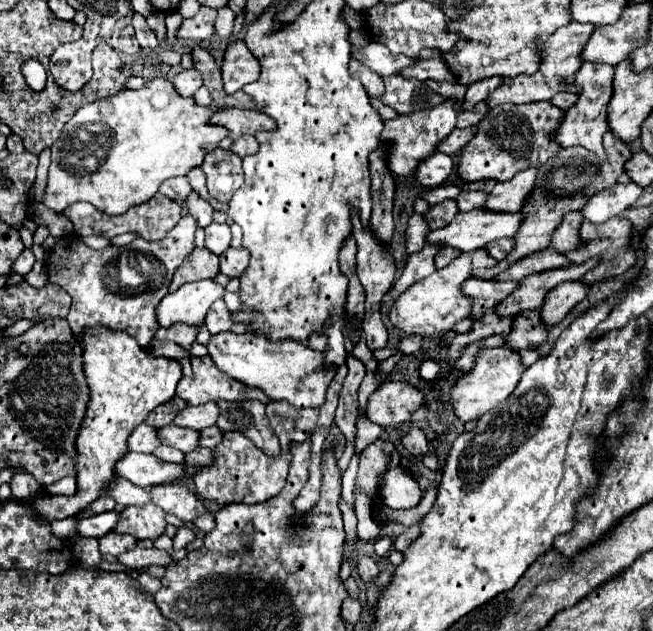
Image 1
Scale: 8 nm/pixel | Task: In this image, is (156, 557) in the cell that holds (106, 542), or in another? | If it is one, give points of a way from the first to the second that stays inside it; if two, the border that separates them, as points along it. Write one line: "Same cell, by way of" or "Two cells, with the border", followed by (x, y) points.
Two cells, with the border (118, 558), (125, 552), (132, 551), (132, 549), (135, 549), (138, 545)

